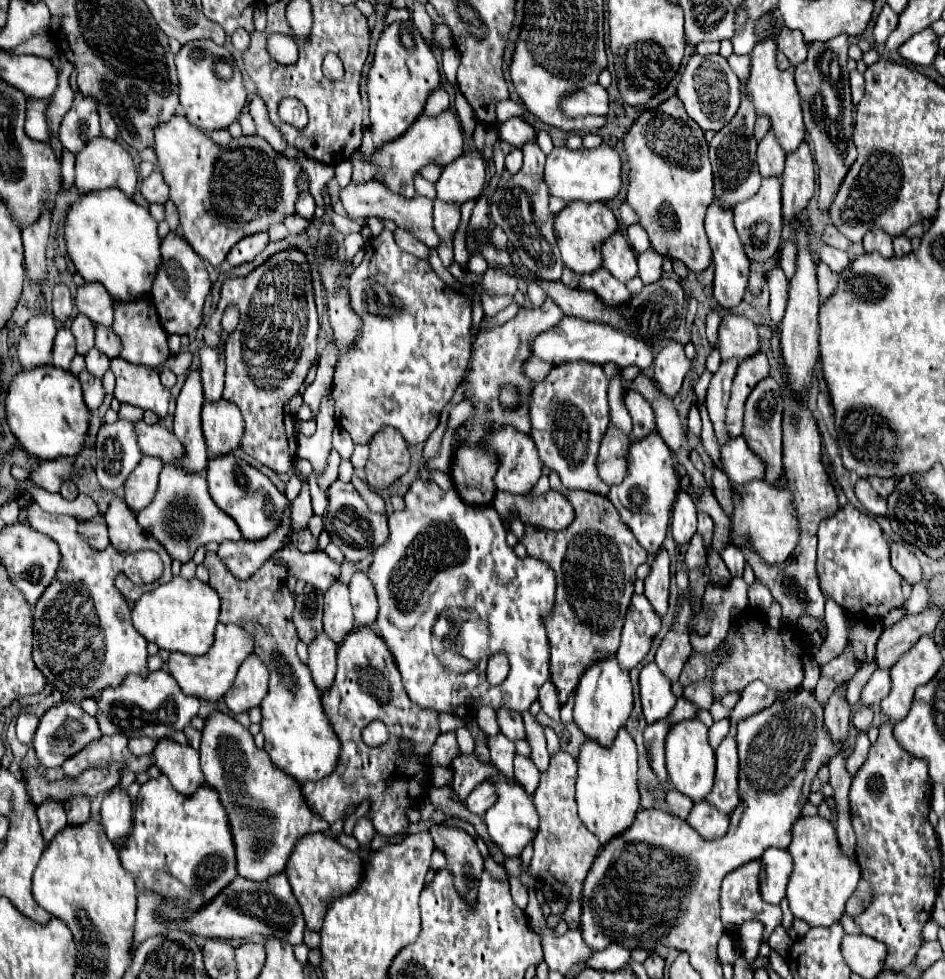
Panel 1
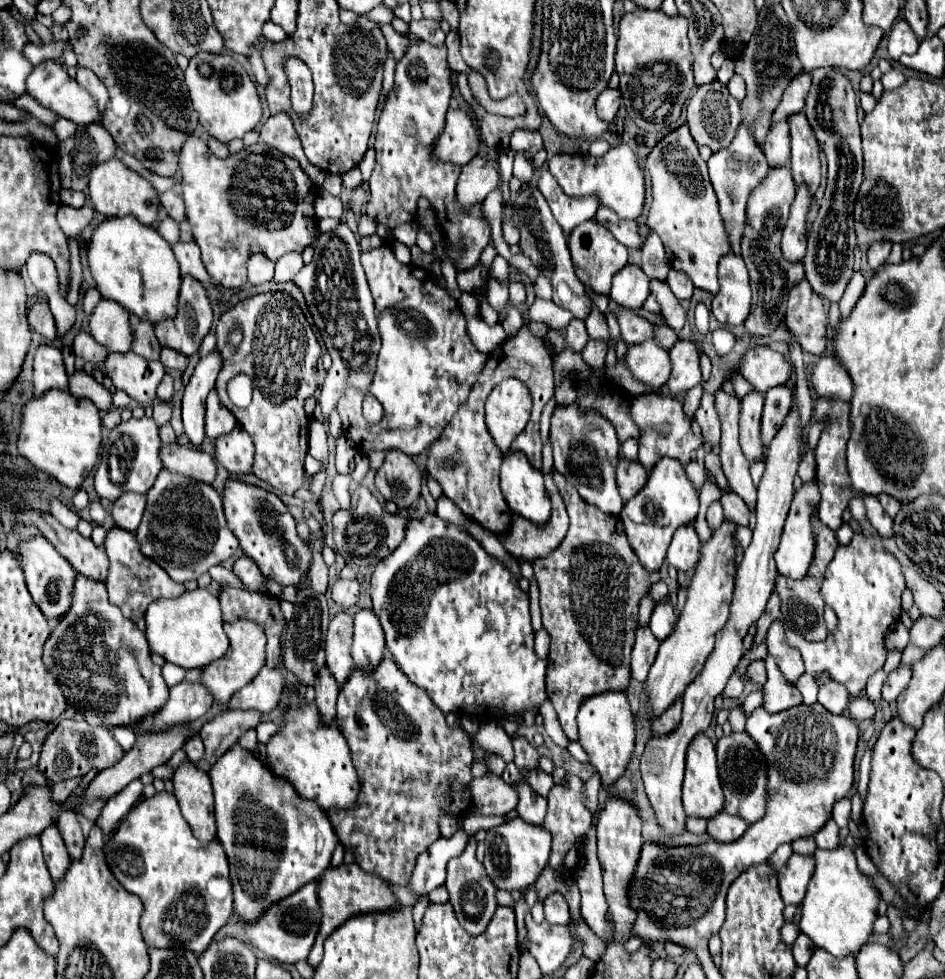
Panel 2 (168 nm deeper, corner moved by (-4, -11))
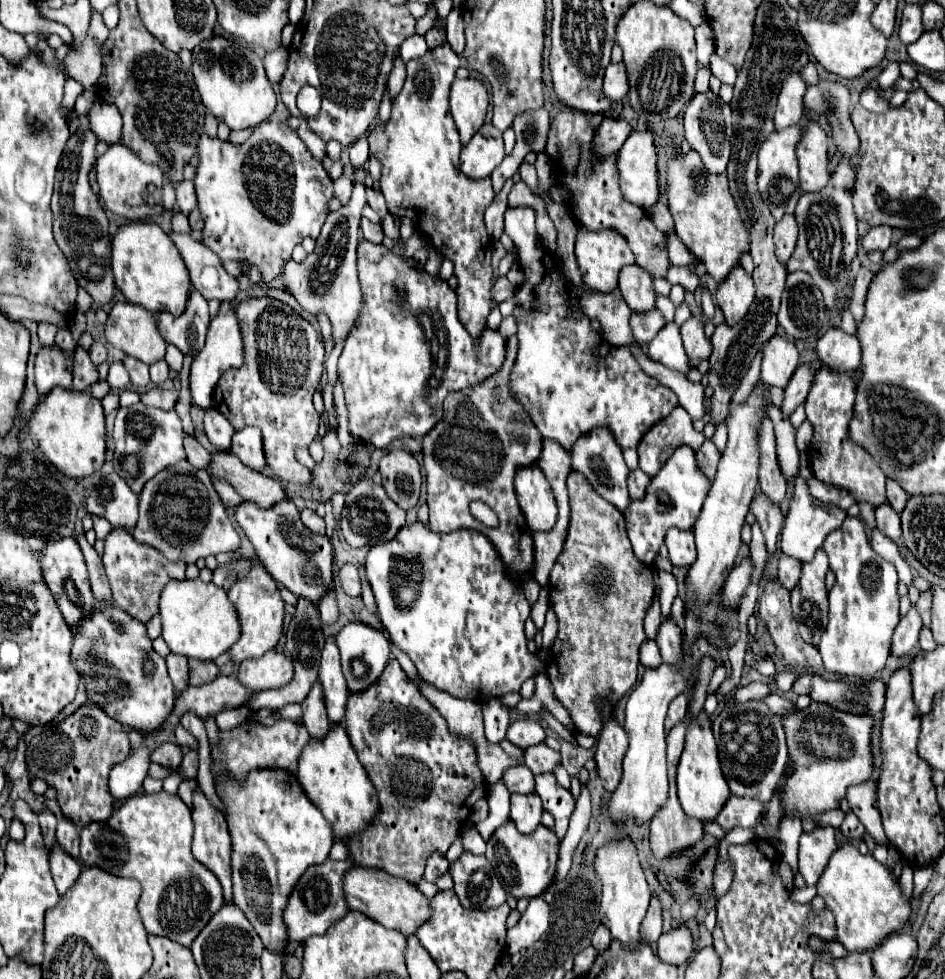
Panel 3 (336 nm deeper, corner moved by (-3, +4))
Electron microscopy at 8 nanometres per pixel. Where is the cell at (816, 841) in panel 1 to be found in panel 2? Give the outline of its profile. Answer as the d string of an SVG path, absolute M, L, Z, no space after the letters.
M840 845L836 849L816 849L816 871L812 875L812 881L808 885L808 895L802 901L802 917L800 917L800 929L806 933L816 947L826 949L830 955L842 959L846 955L858 955L860 947L870 939L874 919L878 917L878 889L874 887L872 879L866 877L858 865L852 847Z

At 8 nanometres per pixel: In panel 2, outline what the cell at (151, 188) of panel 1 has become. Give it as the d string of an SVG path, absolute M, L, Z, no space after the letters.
M166 191L160 195L160 201L162 201L162 207L168 213L168 217L172 217L174 221L186 219L186 207L184 207L182 195L176 195L174 191Z

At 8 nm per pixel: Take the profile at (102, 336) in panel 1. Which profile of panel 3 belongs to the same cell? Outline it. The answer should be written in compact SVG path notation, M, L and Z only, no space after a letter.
M125 356L123 360L123 366L127 368L129 376L131 376L131 382L135 386L147 386L151 380L149 380L149 366L143 364L141 360L135 360L131 356Z

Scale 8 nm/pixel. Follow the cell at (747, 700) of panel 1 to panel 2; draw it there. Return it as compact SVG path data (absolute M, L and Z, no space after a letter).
M768 655L764 659L766 663L766 673L768 673L768 681L764 685L764 709L770 713L780 713L784 709L796 707L802 703L802 695L796 687L788 685L780 673L780 669L776 667L772 655Z

